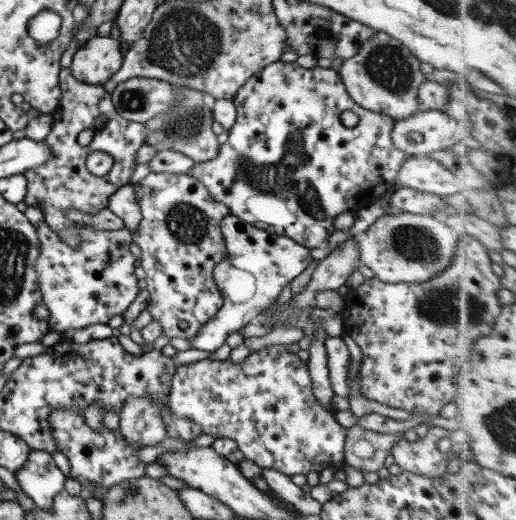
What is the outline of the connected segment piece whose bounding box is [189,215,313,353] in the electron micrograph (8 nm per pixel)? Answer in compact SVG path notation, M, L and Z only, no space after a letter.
M233 215L222 220L220 230L224 235L228 256L224 256L224 260L216 264L214 280L224 302L214 317L204 323L194 337L189 338L190 346L210 353L218 350L226 342L230 332L236 332L250 324L261 311L272 306L284 286L304 272L313 259L310 249L292 238L256 228Z

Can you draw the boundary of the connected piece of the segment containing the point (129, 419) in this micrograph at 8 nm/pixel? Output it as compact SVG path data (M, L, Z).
M140 396L124 403L120 416L121 434L129 444L155 446L168 437L161 413L160 399Z

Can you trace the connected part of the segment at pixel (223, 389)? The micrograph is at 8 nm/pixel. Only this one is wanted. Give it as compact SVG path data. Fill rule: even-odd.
M289 344L262 347L237 364L229 359L209 358L176 367L167 400L170 413L199 427L202 435L212 436L215 440L234 440L244 458L288 477L299 474L308 476L314 472L320 474L340 463L345 459L348 430L335 421L333 413L320 407L312 392L308 361L290 353L288 347Z

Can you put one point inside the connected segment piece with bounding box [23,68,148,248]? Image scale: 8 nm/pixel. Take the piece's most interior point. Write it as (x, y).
(64, 183)

